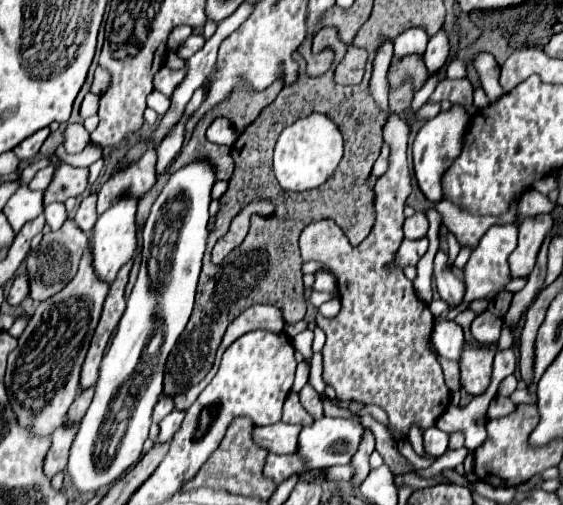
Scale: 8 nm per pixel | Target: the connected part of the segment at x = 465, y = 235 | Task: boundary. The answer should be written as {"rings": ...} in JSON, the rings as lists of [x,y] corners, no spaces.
{"rings":[[[447,198],[439,200],[433,208],[441,214],[443,224],[447,226],[447,230],[451,230],[457,236],[461,246],[469,244],[471,248],[475,248],[475,242],[479,242],[483,230],[487,230],[493,224],[505,224],[505,222],[517,220],[518,202],[519,198],[511,204],[509,212],[503,214],[503,218],[479,218],[475,214],[467,214],[465,210],[455,210],[455,206],[451,206],[451,202],[447,202]]]}

